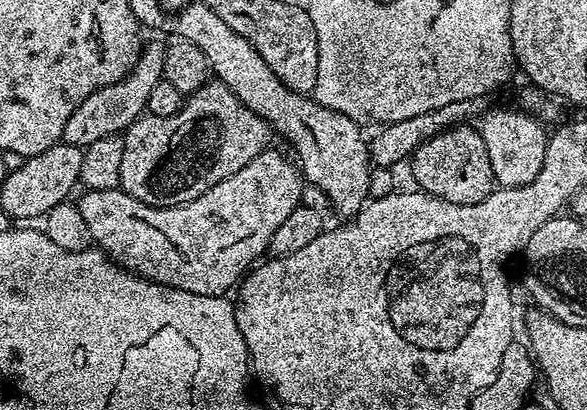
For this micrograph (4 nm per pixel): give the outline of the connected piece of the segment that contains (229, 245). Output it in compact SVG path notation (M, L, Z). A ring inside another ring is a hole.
M261 151L244 165L244 169L212 185L208 193L200 193L191 203L181 203L178 207L144 205L121 189L86 191L80 206L88 229L92 229L94 243L119 267L143 279L151 279L153 283L163 283L188 293L225 296L226 290L237 288L243 276L270 251L272 233L276 233L288 213L301 204L304 179L299 168L291 163L278 151Z

